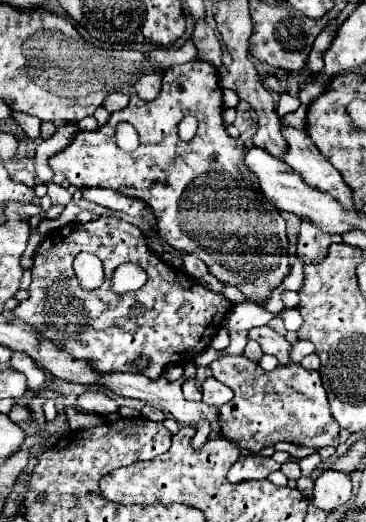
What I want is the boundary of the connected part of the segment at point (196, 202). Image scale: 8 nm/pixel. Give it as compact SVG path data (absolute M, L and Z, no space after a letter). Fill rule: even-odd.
M192 60L164 72L162 92L156 100L144 102L132 94L130 104L124 110L114 112L102 128L94 132L78 132L68 148L50 156L50 168L68 178L76 188L100 186L146 202L156 216L158 236L168 246L184 254L196 254L206 262L212 276L224 284L236 286L248 300L262 306L270 300L272 290L290 274L288 238L284 218L278 208L262 196L256 176L244 164L244 152L244 142L240 138L230 138L222 124L222 88L218 84L218 70L208 62ZM188 114L196 116L198 132L190 142L182 142L178 138L178 124ZM118 122L128 122L136 128L140 146L134 152L124 152L116 146L114 134Z

